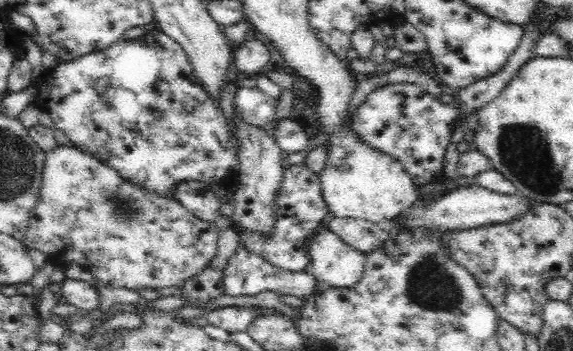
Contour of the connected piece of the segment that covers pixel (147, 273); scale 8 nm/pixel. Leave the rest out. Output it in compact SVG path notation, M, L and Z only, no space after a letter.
M58 145L45 154L43 179L23 244L44 252L56 267L76 262L104 284L118 288L168 288L196 276L214 258L220 230L196 218L174 197L160 197L124 181L118 171L104 166L80 148Z

